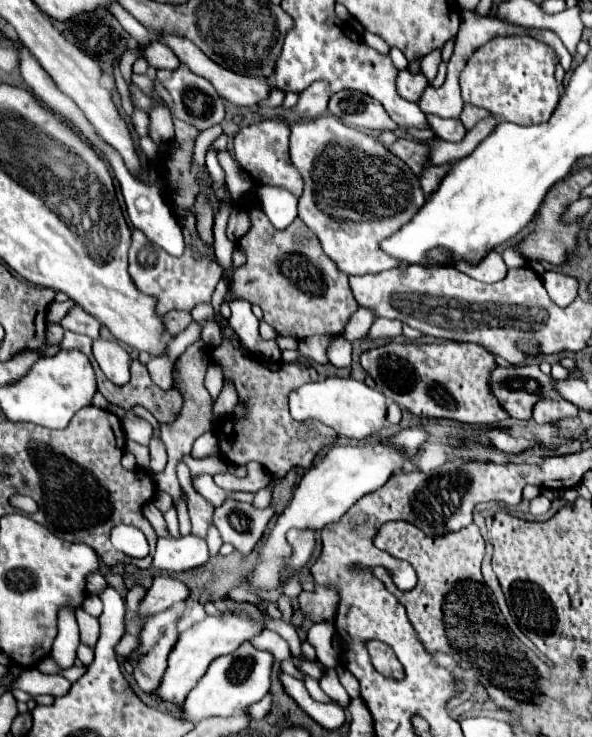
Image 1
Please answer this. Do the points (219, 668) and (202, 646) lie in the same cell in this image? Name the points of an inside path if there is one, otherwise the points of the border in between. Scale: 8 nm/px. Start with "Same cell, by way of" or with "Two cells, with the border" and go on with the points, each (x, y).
Two cells, with the border (179, 706), (182, 705), (191, 688), (203, 677), (208, 665), (215, 658), (230, 654), (237, 650), (242, 643), (249, 641)

